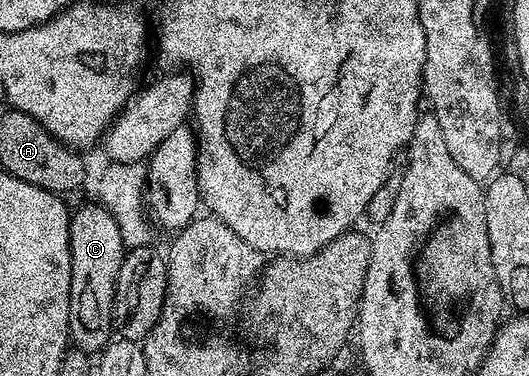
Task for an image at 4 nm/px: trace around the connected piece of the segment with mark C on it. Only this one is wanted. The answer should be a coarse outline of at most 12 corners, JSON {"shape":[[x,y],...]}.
{"shape":[[105,205],[70,219],[70,341],[112,340],[128,252]]}

